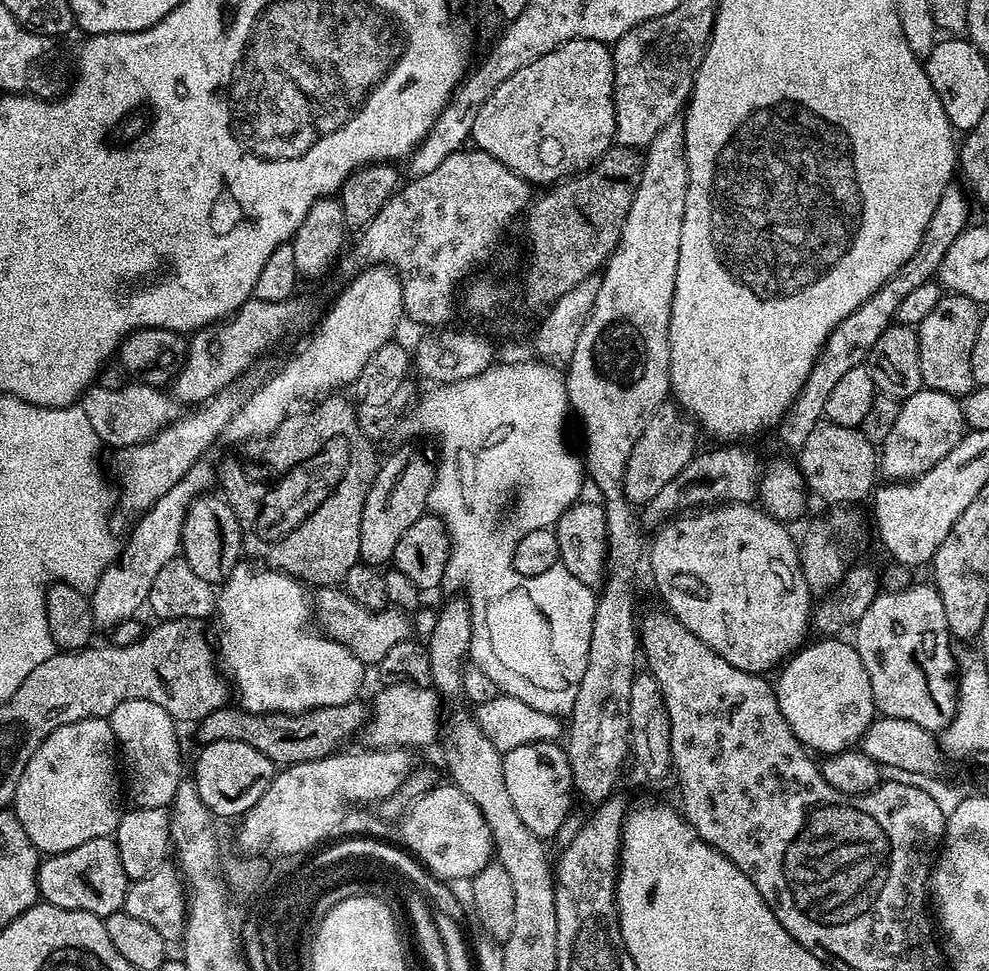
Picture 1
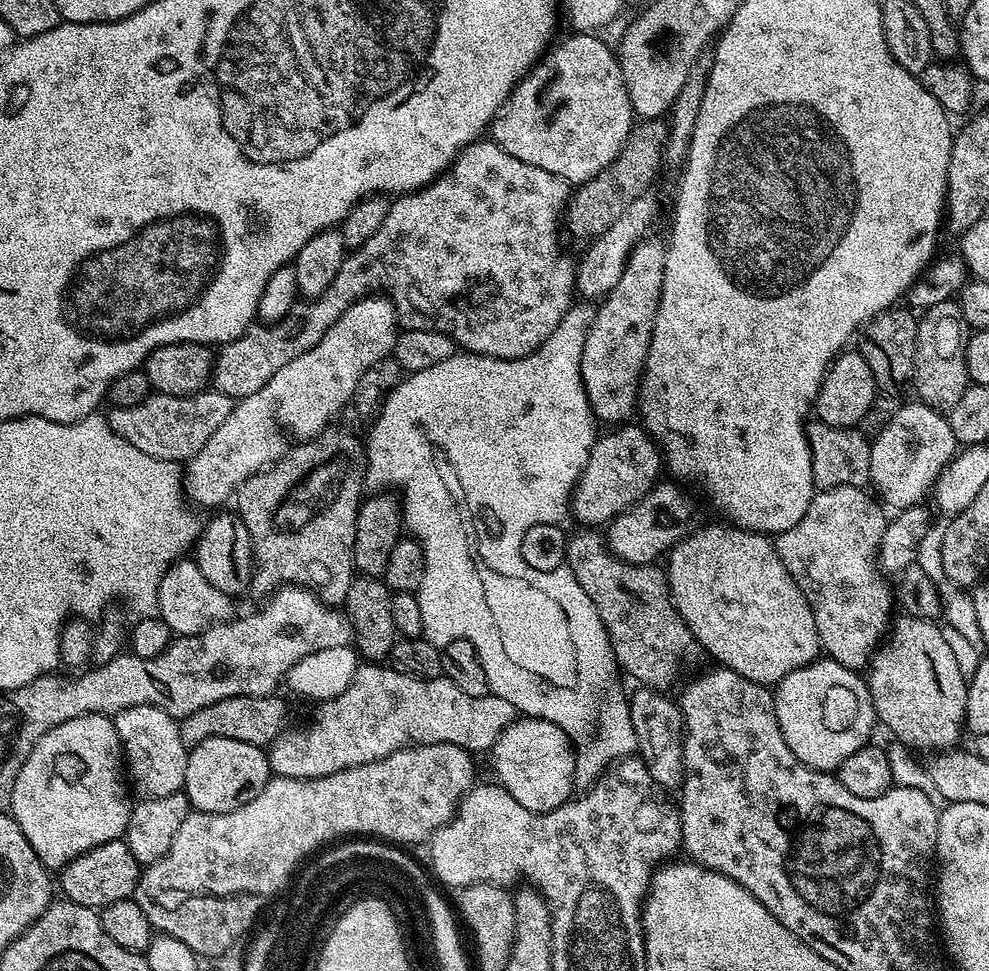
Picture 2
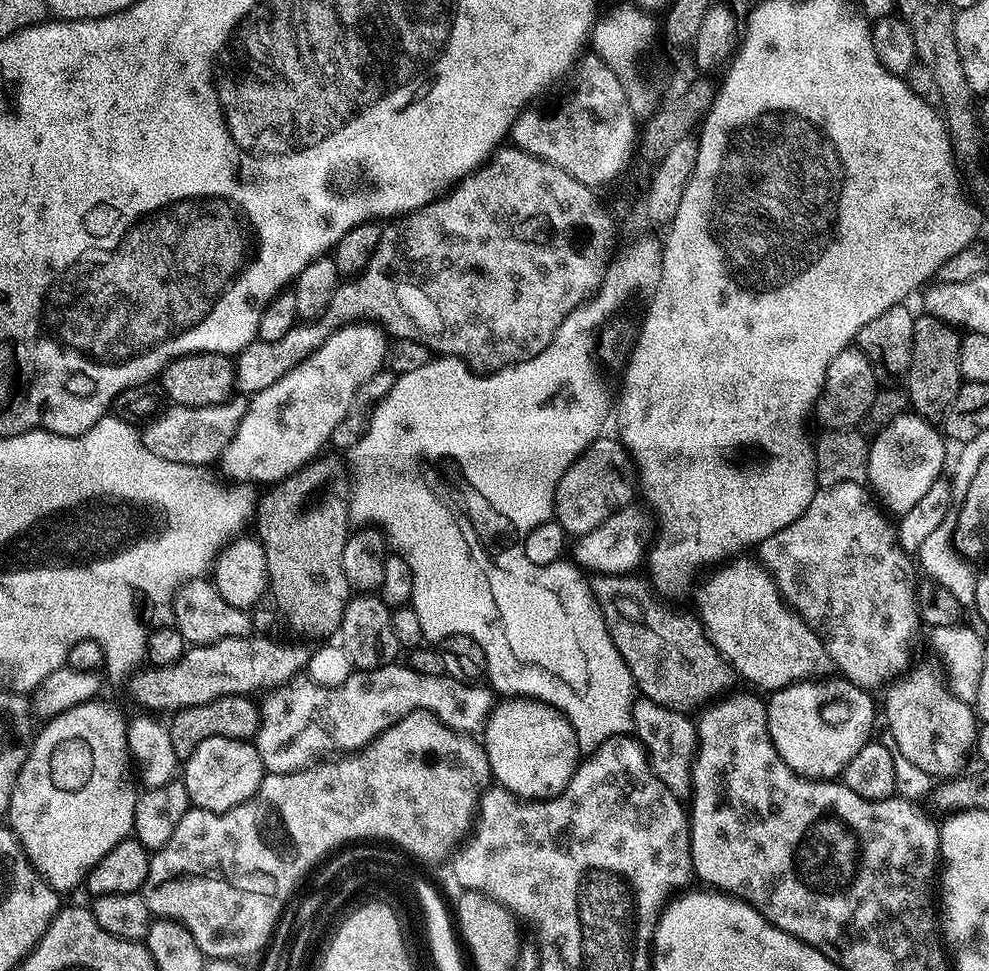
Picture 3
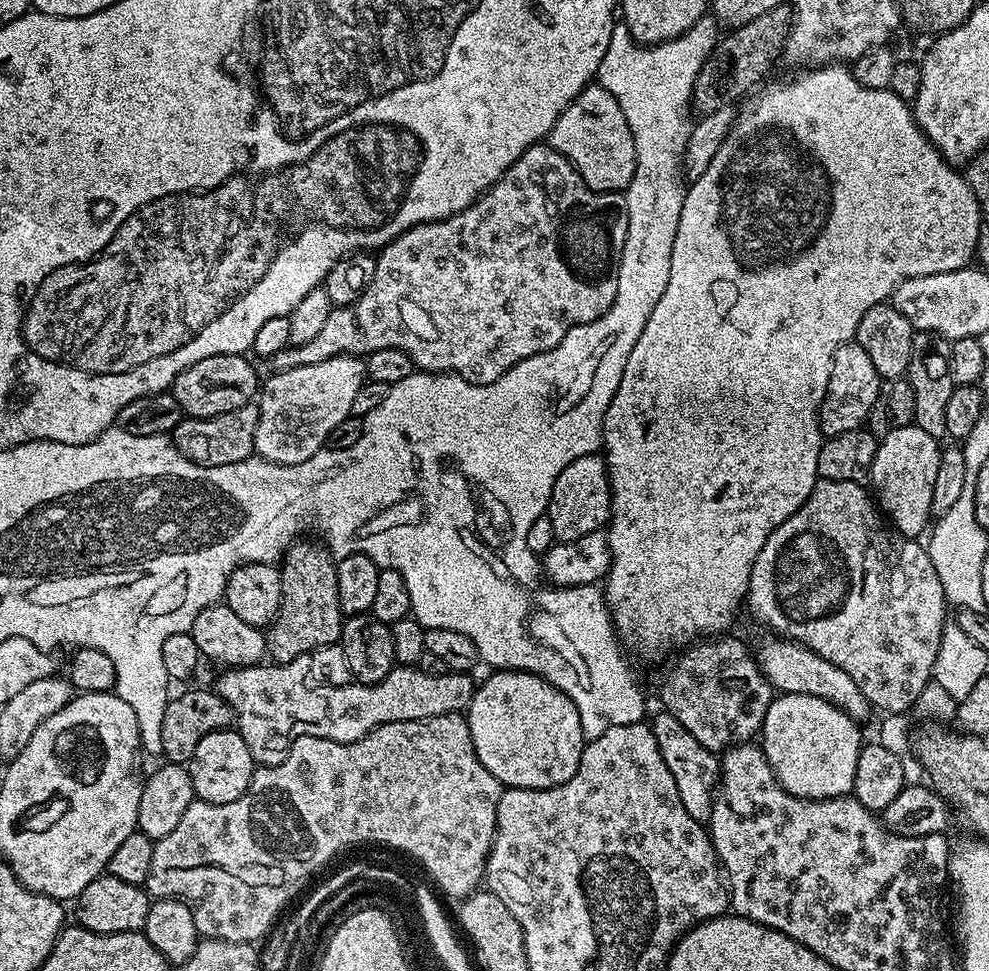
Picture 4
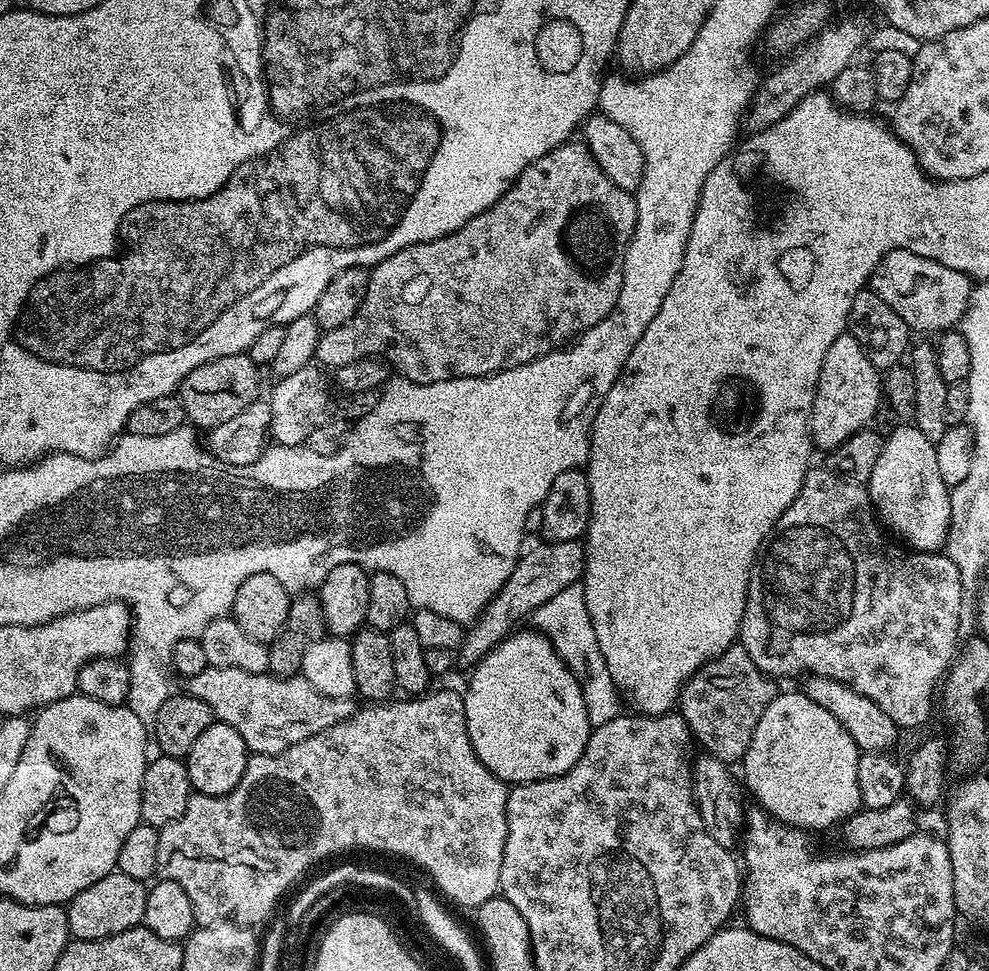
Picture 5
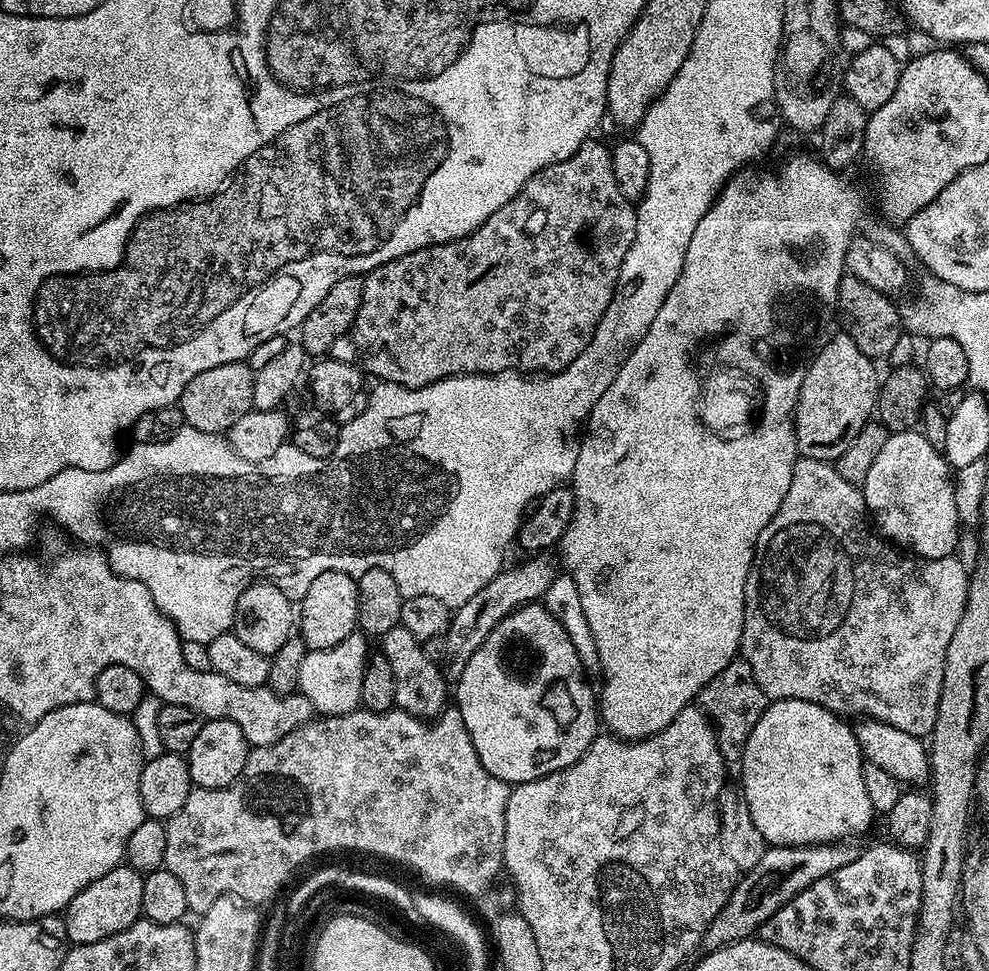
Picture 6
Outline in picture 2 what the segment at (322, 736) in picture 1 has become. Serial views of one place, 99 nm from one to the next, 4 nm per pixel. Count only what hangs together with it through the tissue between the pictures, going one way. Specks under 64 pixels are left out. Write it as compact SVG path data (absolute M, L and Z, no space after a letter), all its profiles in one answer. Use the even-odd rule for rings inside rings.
M273 694L222 698L222 702L214 702L210 706L202 706L202 710L194 710L194 714L179 721L184 747L189 750L197 748L202 742L206 742L206 738L235 738L238 742L250 742L250 746L259 748L272 745L281 732L289 727L288 704L278 697L279 695Z

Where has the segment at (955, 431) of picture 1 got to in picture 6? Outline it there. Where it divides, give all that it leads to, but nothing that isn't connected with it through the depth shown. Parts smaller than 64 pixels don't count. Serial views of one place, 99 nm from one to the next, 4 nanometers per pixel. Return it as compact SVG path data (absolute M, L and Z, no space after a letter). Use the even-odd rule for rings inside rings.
M913 430L891 433L886 446L882 446L882 451L878 453L878 459L870 465L862 491L875 527L901 549L927 560L946 558L957 551L962 535L962 525L954 502L956 493L954 476L941 449L930 446L930 442L926 442L923 432Z

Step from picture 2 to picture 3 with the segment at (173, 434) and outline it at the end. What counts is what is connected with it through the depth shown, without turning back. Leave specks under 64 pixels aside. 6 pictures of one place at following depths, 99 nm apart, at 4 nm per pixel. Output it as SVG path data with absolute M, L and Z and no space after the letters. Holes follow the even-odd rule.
M236 394L231 400L218 406L191 408L181 404L172 404L164 409L163 415L143 425L142 435L146 450L150 450L150 454L158 454L158 458L166 458L166 462L197 466L215 465L234 438L248 409L248 402L247 395Z

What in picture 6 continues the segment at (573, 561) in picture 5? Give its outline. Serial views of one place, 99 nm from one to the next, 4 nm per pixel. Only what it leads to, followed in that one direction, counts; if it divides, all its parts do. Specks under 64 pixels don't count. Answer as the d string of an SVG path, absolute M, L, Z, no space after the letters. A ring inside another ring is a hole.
M536 554L531 558L524 558L521 564L505 567L500 575L495 576L474 598L466 601L462 607L455 609L452 614L452 621L447 632L446 654L442 661L444 678L449 682L455 682L460 679L462 670L466 670L466 662L474 658L474 650L486 642L486 638L502 622L504 616L509 616L514 610L518 610L523 604L535 604L543 601L544 595L548 591L550 584L554 582L558 575L558 568L555 563L544 560L543 555ZM556 567L556 568L555 568Z

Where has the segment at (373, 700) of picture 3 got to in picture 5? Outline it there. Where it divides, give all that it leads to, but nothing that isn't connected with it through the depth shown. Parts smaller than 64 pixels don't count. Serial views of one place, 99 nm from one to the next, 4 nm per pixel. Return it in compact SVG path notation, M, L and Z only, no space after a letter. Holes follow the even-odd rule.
M209 666L202 674L187 677L186 684L187 695L202 698L202 702L212 708L215 719L226 726L234 726L234 730L242 734L242 742L246 742L249 753L258 756L278 754L318 734L318 730L330 730L330 726L350 718L358 710L355 699L326 698L326 694L314 690L314 686L299 674L246 674L244 670Z

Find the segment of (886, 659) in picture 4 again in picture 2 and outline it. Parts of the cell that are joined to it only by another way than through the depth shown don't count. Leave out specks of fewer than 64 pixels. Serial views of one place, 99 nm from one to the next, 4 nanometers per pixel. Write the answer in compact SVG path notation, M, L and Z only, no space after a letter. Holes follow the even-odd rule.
M826 488L813 496L810 510L806 510L802 522L779 533L774 540L778 558L782 558L782 564L786 566L790 578L798 582L798 590L802 590L806 602L812 608L821 649L842 666L857 670L869 667L873 652L880 647L894 619L894 588L891 583L887 584L888 580L877 565L879 544L890 521L888 516L884 517L883 511L885 509L881 501L864 488Z

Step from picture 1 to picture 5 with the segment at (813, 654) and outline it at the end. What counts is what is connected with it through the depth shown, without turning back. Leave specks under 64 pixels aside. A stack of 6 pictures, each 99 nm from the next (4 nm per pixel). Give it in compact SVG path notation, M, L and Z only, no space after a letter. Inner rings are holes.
M800 690L781 691L772 699L770 706L766 706L754 730L754 738L742 761L742 780L747 791L748 788L752 791L752 796L756 799L753 801L775 820L801 830L828 828L831 824L839 825L862 807L858 794L860 753L854 738L846 734L842 722L838 722L838 718L833 718L828 711L822 710L818 702L810 702L810 698L806 698Z

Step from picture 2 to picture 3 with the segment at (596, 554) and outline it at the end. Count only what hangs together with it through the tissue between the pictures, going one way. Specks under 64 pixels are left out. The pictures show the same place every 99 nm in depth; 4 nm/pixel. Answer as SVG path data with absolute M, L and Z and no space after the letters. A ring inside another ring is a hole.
M636 574L593 575L590 583L604 615L606 630L610 630L610 638L618 646L618 654L626 662L639 695L658 702L658 706L685 714L727 697L738 677L724 655L713 646L704 625L695 615L683 616L659 604L662 602L657 595L638 577Z

